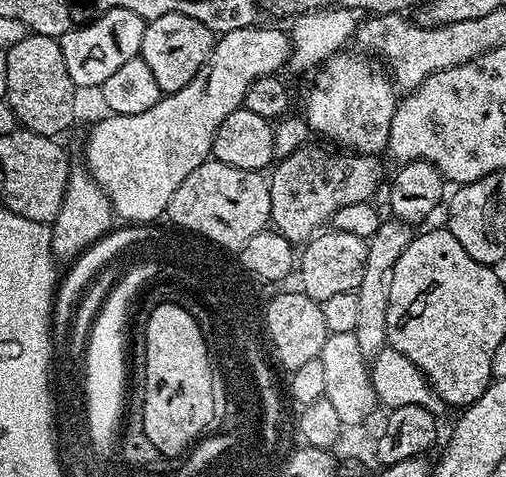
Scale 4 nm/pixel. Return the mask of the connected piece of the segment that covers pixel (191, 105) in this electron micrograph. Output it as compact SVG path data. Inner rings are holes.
M256 25L253 27L242 27L241 29L233 29L218 36L215 48L211 51L211 55L207 58L207 66L195 74L193 81L189 81L189 85L185 85L179 91L173 91L164 94L158 101L157 105L153 105L153 109L145 109L145 113L137 113L136 115L112 115L108 114L107 119L103 119L91 132L87 135L87 164L86 170L92 179L99 184L99 188L111 198L111 210L116 216L119 215L128 224L154 224L160 218L162 211L173 197L173 193L177 193L177 185L181 185L181 181L185 181L185 177L189 177L189 173L193 173L193 169L197 169L203 163L206 163L211 155L211 146L213 145L213 137L217 133L217 129L221 125L221 121L225 121L225 117L229 117L229 113L238 111L243 106L243 98L252 83L261 75L275 75L278 67L288 62L291 53L291 40L286 30L278 31L275 27L263 27L264 25Z

